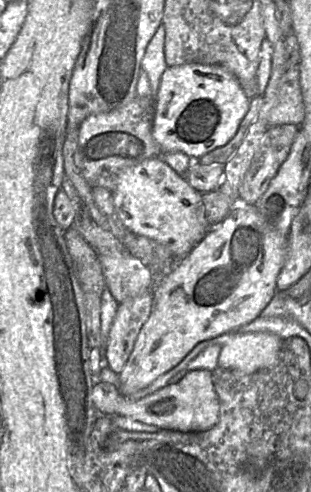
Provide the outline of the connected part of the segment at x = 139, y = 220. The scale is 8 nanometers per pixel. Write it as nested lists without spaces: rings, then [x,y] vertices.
[[[162,157],[145,159],[124,169],[112,191],[114,214],[134,234],[166,246],[175,258],[183,258],[209,232],[202,193],[194,189]]]

